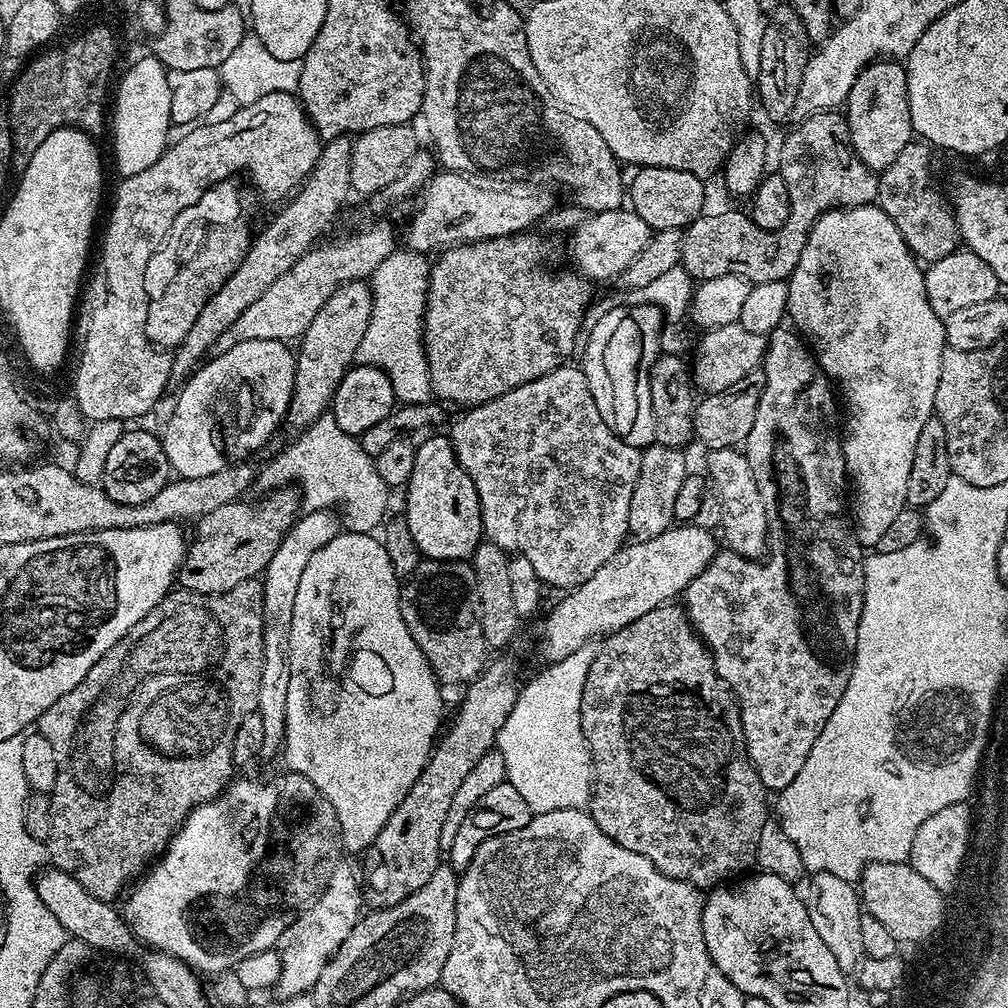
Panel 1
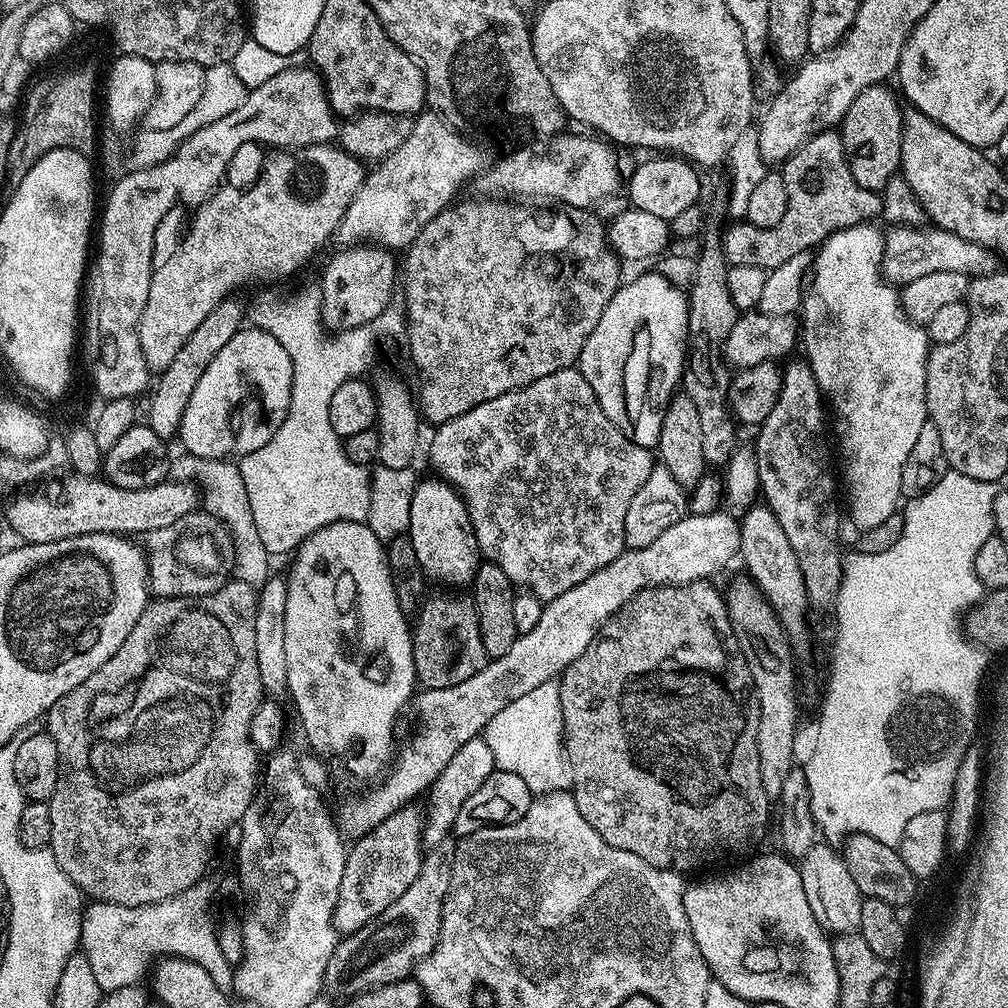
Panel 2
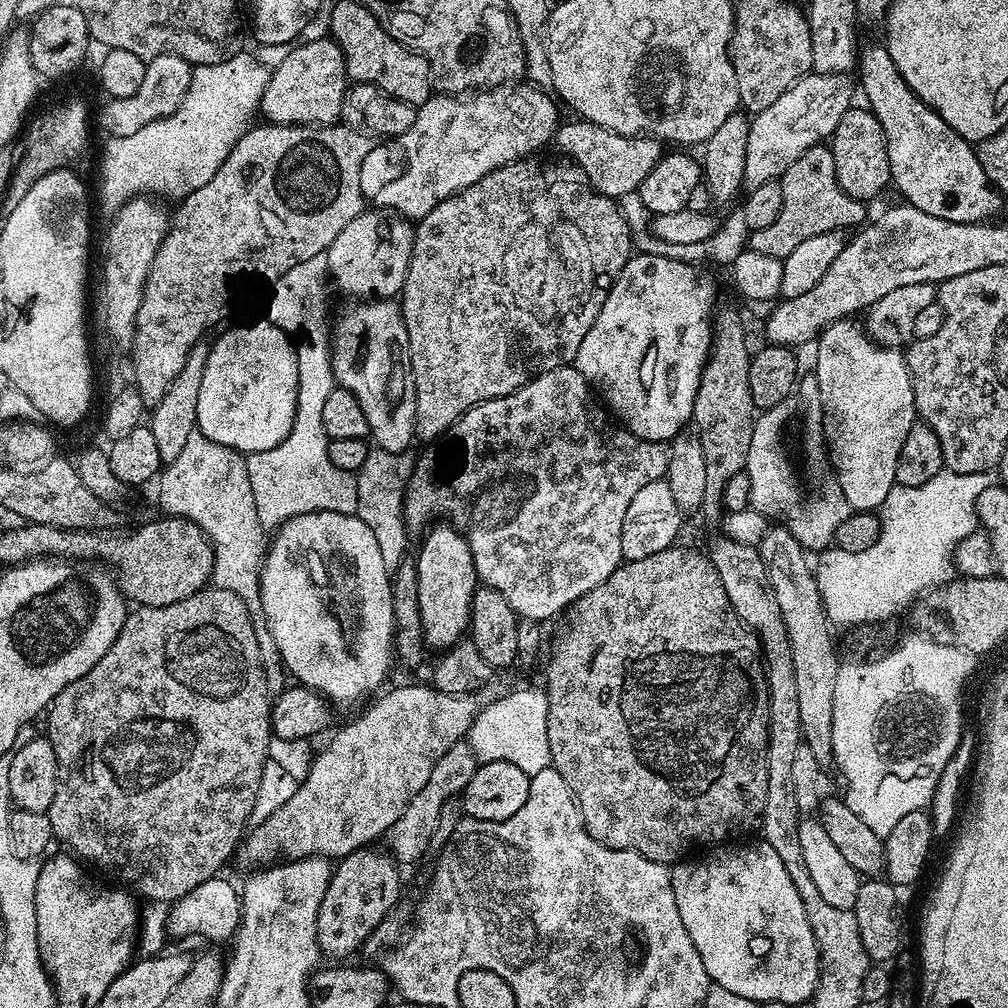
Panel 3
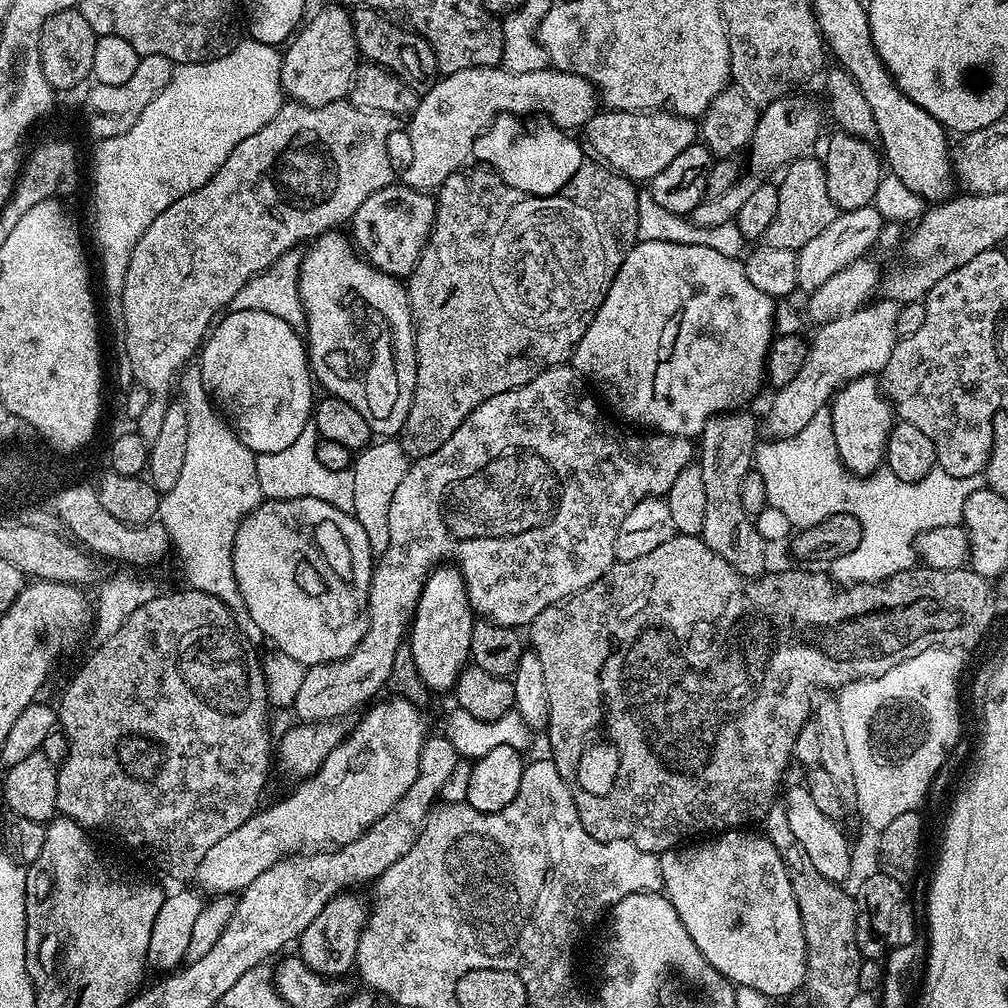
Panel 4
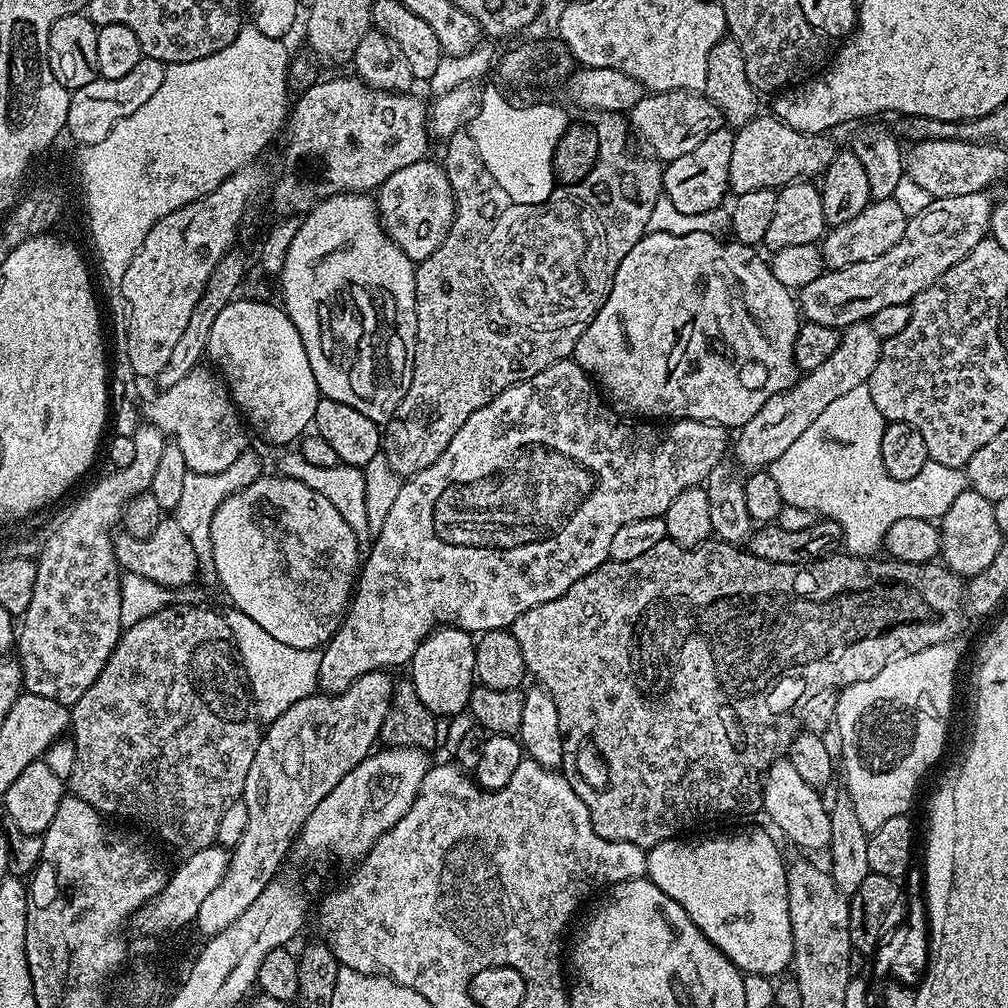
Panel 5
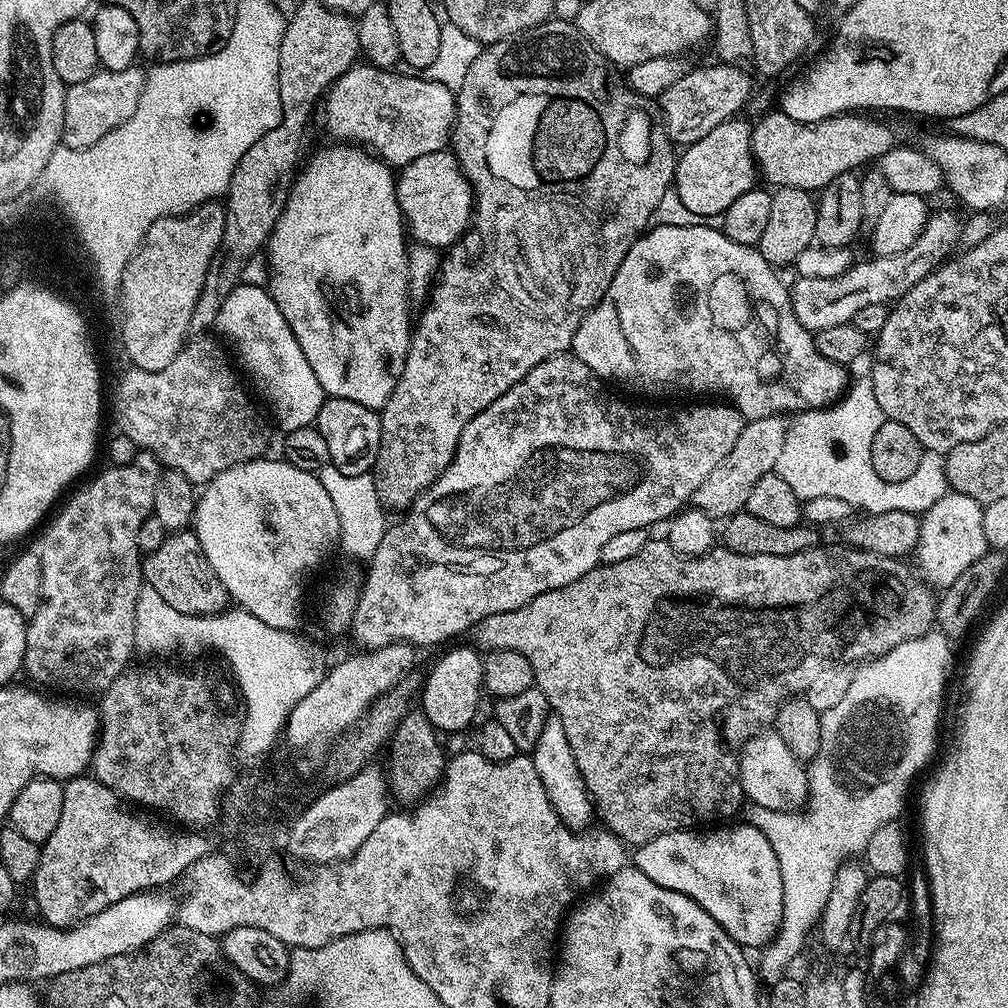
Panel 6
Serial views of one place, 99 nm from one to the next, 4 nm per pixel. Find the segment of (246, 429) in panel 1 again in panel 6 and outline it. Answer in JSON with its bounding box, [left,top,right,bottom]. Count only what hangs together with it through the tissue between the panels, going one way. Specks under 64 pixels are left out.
[214,282,326,434]

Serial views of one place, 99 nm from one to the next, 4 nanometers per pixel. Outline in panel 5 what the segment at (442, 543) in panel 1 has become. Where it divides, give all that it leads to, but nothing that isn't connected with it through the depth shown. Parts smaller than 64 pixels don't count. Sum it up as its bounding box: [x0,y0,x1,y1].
[410,626,476,718]

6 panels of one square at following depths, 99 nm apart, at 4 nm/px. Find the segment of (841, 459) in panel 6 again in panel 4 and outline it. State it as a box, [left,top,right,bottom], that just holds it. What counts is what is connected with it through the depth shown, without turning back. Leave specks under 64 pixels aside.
[754,407,986,582]

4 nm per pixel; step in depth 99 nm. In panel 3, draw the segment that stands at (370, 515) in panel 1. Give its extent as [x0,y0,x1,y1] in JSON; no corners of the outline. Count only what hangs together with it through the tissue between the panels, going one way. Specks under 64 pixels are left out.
[246,256,358,530]

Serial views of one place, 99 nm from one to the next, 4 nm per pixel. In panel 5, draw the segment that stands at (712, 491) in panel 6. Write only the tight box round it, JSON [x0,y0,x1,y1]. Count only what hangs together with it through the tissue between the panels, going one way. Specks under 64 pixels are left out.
[734,322,881,470]

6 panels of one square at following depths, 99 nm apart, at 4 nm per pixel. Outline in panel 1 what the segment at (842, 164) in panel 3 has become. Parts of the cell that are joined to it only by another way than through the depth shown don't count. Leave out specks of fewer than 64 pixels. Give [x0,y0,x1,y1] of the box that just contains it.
[846,58,914,173]

